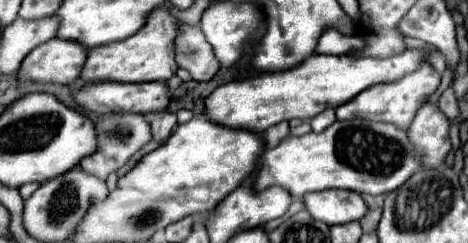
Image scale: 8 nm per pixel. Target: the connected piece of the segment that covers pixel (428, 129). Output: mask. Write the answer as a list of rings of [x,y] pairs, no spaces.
[[[425,102],[413,124],[409,126],[409,140],[423,156],[423,168],[443,164],[443,158],[451,150],[449,142],[449,118],[439,110],[437,104]]]

